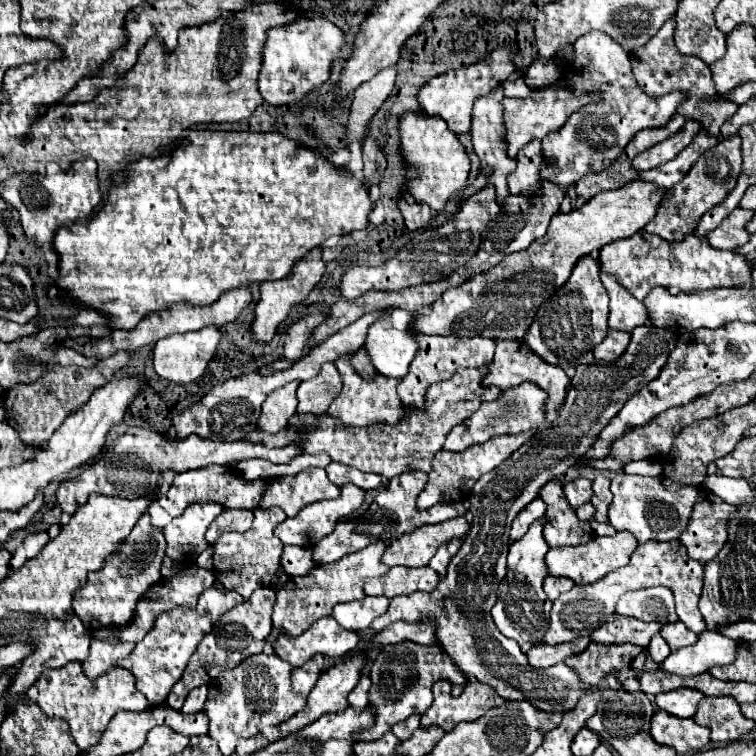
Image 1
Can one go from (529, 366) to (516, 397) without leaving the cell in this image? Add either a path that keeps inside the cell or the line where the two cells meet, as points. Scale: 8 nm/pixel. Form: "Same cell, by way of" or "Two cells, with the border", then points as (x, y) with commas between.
Two cells, with the border (500, 392), (511, 388), (518, 388), (523, 382), (533, 382), (533, 384), (536, 384), (547, 393), (544, 405), (545, 413)

